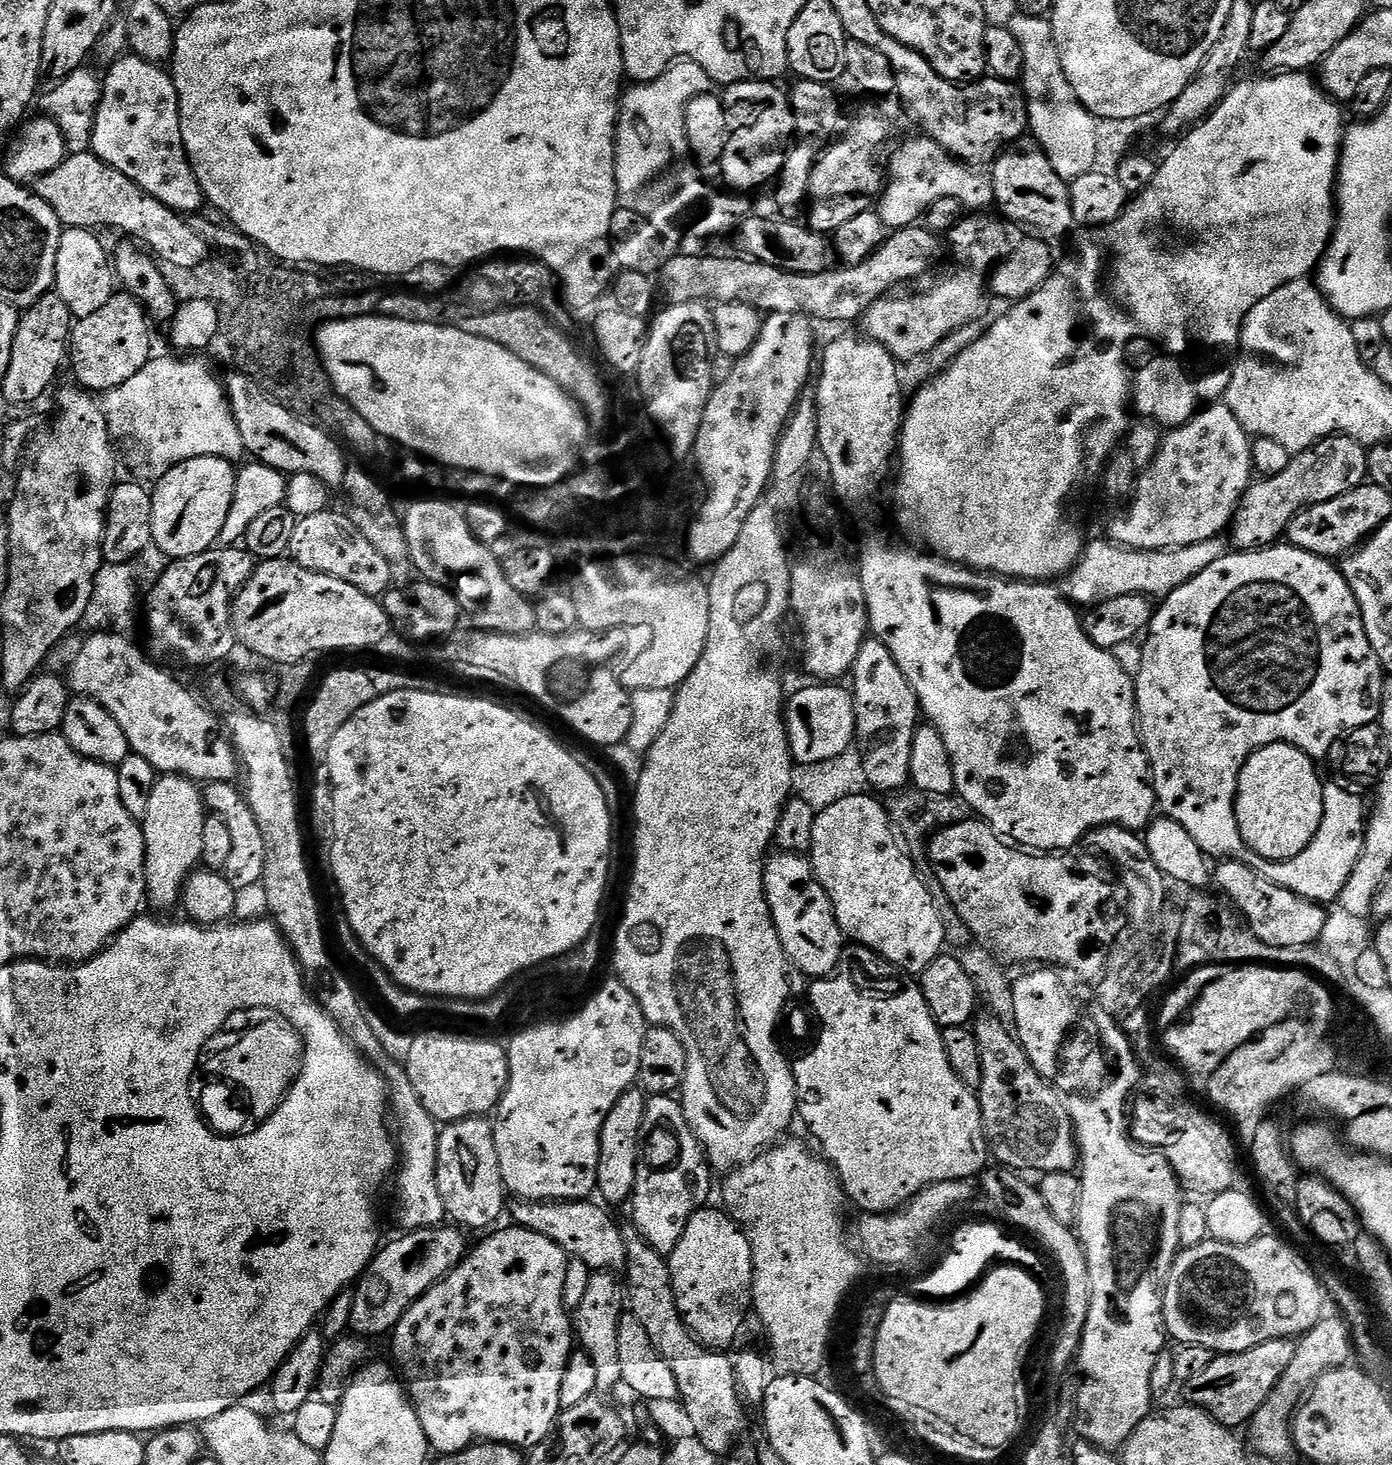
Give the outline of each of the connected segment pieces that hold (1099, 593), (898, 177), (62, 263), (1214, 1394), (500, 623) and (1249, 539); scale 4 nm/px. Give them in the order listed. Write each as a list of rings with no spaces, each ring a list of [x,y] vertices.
[[[1216,537],[1206,542],[1194,543],[1193,546],[1162,550],[1121,548],[1120,545],[1114,545],[1104,538],[1089,541],[1080,556],[1080,561],[1067,573],[1067,599],[1076,606],[1091,606],[1123,596],[1163,598],[1170,595],[1180,584],[1190,582],[1190,578],[1202,574],[1206,566],[1214,566],[1214,562],[1227,555],[1227,543],[1222,541],[1223,539]]]
[[[916,134],[886,164],[886,183],[878,197],[878,211],[884,227],[889,230],[913,227],[938,198],[958,198],[965,210],[991,209],[996,203],[992,173],[957,160],[929,136]]]
[[[67,228],[60,233],[58,253],[55,254],[54,290],[66,303],[73,317],[80,319],[100,310],[114,294],[114,270],[103,244],[91,229]]]
[[[1292,1338],[1271,1340],[1245,1352],[1217,1355],[1210,1362],[1210,1366],[1206,1366],[1206,1371],[1190,1378],[1190,1382],[1183,1385],[1183,1399],[1193,1408],[1209,1412],[1223,1428],[1240,1430],[1243,1424],[1245,1427],[1251,1421],[1262,1402],[1266,1402],[1270,1390],[1280,1380],[1286,1366],[1290,1366],[1290,1362],[1294,1360],[1296,1345],[1297,1341]]]
[[[420,500],[402,516],[408,558],[425,581],[442,585],[456,597],[468,622],[484,632],[519,636],[535,629],[535,605],[506,580],[503,563],[470,530],[463,511],[444,500]]]
[[[1327,436],[1325,440],[1318,441],[1315,446],[1306,451],[1295,453],[1290,466],[1286,466],[1282,474],[1260,478],[1249,484],[1244,497],[1236,507],[1236,512],[1232,515],[1231,547],[1236,550],[1255,550],[1275,545],[1287,533],[1288,523],[1308,505],[1330,502],[1330,498],[1338,498],[1354,490],[1359,484],[1365,483],[1368,480],[1368,453],[1369,449],[1365,445],[1351,440],[1348,436]]]

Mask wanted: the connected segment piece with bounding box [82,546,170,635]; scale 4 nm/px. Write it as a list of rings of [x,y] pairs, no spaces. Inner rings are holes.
[[[150,546],[125,563],[103,563],[94,578],[94,589],[91,591],[90,603],[82,617],[91,631],[112,632],[127,635],[134,622],[134,604],[138,594],[138,585],[153,583],[169,565],[167,556],[155,546]]]

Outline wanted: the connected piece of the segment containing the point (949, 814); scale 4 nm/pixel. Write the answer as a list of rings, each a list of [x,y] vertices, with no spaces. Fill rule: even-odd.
[[[901,790],[889,795],[886,800],[886,807],[888,809],[888,821],[892,823],[892,830],[896,833],[896,839],[911,856],[912,863],[916,865],[918,878],[922,878],[922,886],[926,886],[926,894],[930,894],[930,898],[934,902],[934,910],[938,910],[938,918],[942,922],[942,930],[944,931],[945,945],[952,950],[967,948],[973,943],[970,930],[966,926],[966,922],[962,922],[958,918],[956,908],[950,902],[946,890],[942,890],[942,882],[938,882],[936,871],[925,860],[926,845],[930,837],[942,828],[949,828],[958,822],[973,819],[972,807],[962,797],[955,794],[926,794],[915,790]]]

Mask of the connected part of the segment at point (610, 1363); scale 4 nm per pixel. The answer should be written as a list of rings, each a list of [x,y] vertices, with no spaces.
[[[611,1271],[593,1272],[586,1285],[582,1302],[574,1309],[574,1340],[594,1362],[598,1374],[597,1389],[612,1388],[621,1383],[622,1365],[618,1362],[618,1322],[626,1312],[626,1296],[622,1284],[615,1280]]]

